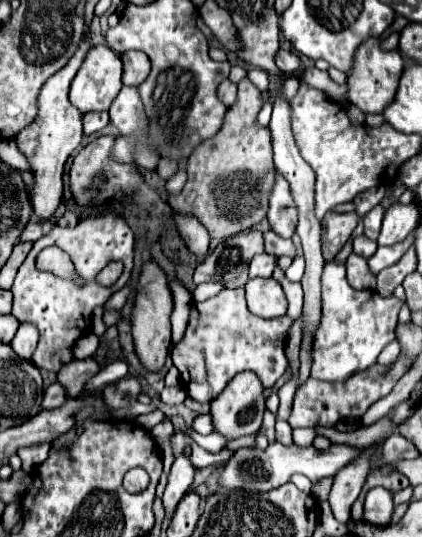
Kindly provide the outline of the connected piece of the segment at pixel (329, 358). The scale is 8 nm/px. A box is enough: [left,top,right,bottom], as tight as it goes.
[310,261,402,381]

